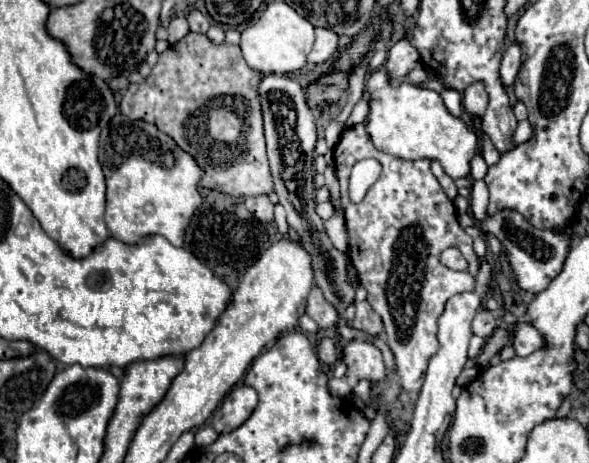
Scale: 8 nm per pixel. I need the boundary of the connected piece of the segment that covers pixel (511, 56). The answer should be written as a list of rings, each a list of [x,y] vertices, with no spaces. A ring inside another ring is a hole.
[[[511,44],[501,62],[501,80],[505,86],[511,86],[515,82],[519,66],[521,66],[521,48],[519,44]]]

